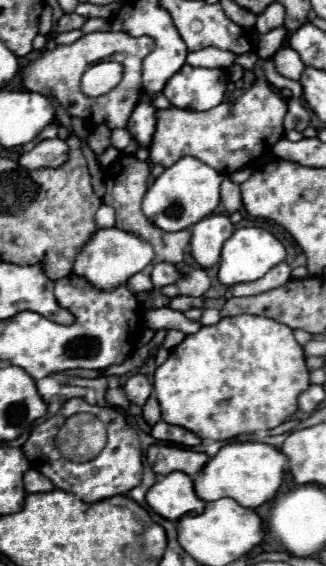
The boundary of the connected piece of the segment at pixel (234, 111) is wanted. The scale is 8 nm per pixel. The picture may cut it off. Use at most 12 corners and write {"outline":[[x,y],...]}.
{"outline":[[264,78],[208,112],[156,110],[150,160],[232,174],[284,136]]}

